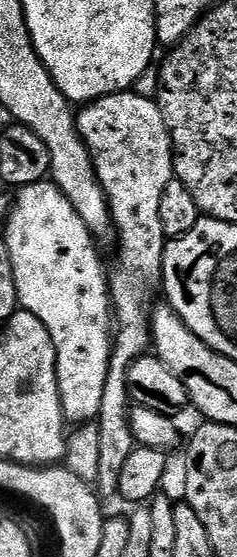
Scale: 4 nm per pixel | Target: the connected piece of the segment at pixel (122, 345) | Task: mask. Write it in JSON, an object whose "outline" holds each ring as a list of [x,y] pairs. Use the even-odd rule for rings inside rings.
{"outline":[[[134,89],[130,91],[118,91],[116,95],[102,95],[99,99],[94,100],[86,105],[78,108],[75,116],[75,123],[79,126],[81,137],[85,141],[88,151],[91,153],[91,160],[95,162],[95,172],[99,178],[99,184],[103,187],[103,192],[107,194],[107,204],[111,210],[111,222],[113,224],[114,234],[119,235],[119,271],[111,271],[109,275],[109,286],[111,288],[111,310],[113,312],[113,342],[111,344],[111,359],[108,361],[108,371],[105,377],[104,393],[101,396],[100,411],[97,418],[99,425],[98,432],[98,464],[97,477],[94,481],[94,486],[97,488],[98,494],[104,500],[116,498],[119,490],[118,481],[121,479],[121,471],[125,465],[125,461],[129,455],[135,451],[137,444],[133,437],[131,429],[131,408],[133,406],[131,398],[129,397],[129,389],[127,388],[127,377],[129,375],[129,365],[133,365],[133,361],[137,361],[142,355],[148,354],[149,348],[152,346],[151,342],[151,286],[158,284],[163,278],[163,244],[165,236],[161,229],[161,213],[159,206],[161,205],[161,193],[165,193],[165,185],[174,178],[175,161],[171,154],[171,130],[167,128],[167,122],[163,116],[163,110],[159,108],[158,102],[154,98],[146,99],[139,96]]]}

